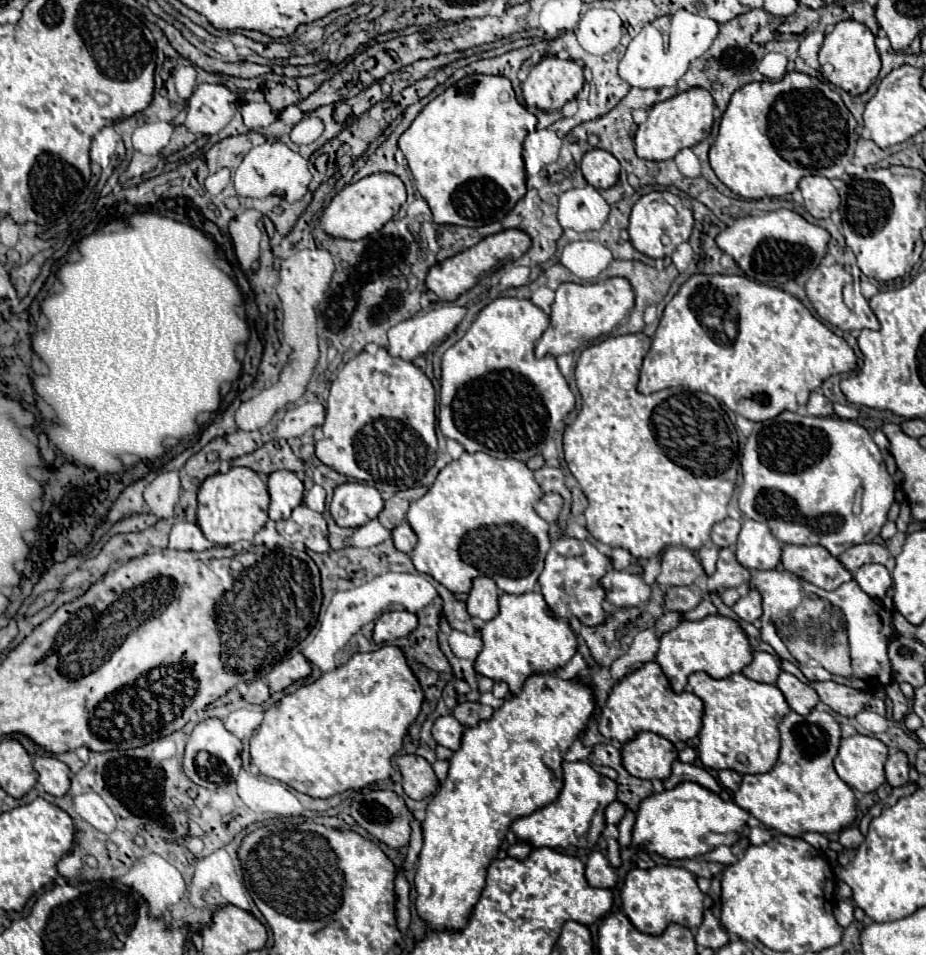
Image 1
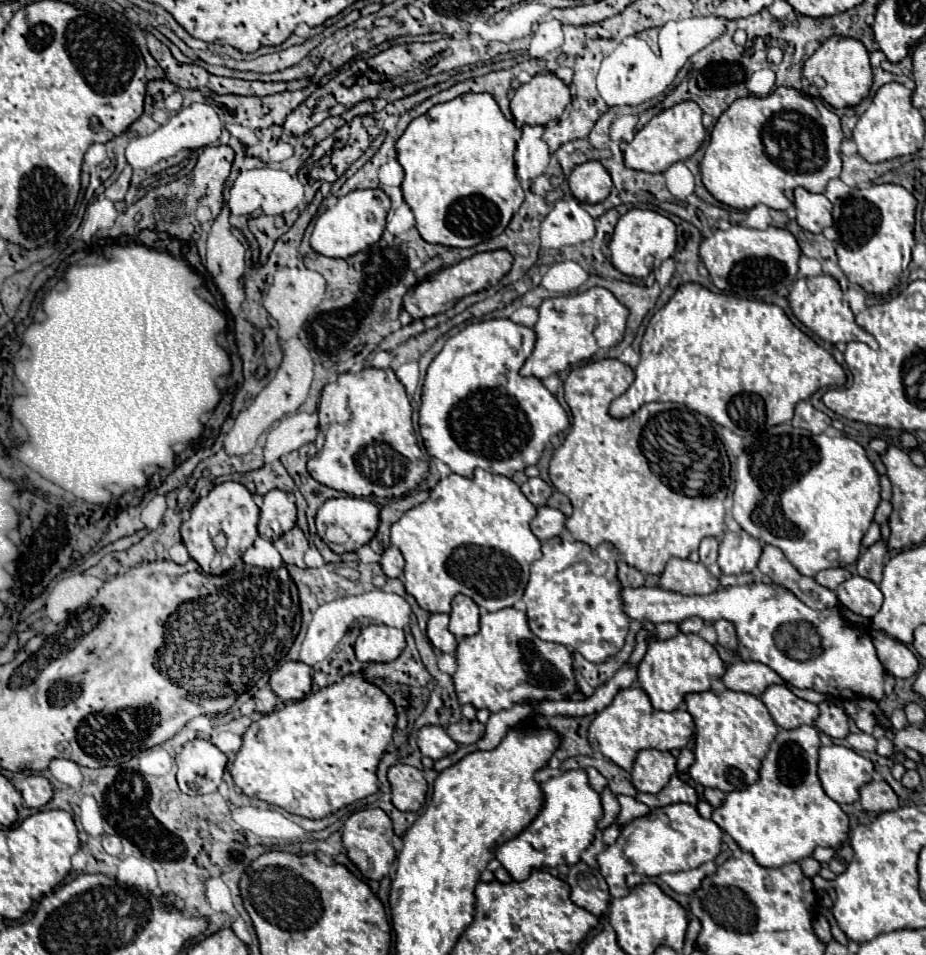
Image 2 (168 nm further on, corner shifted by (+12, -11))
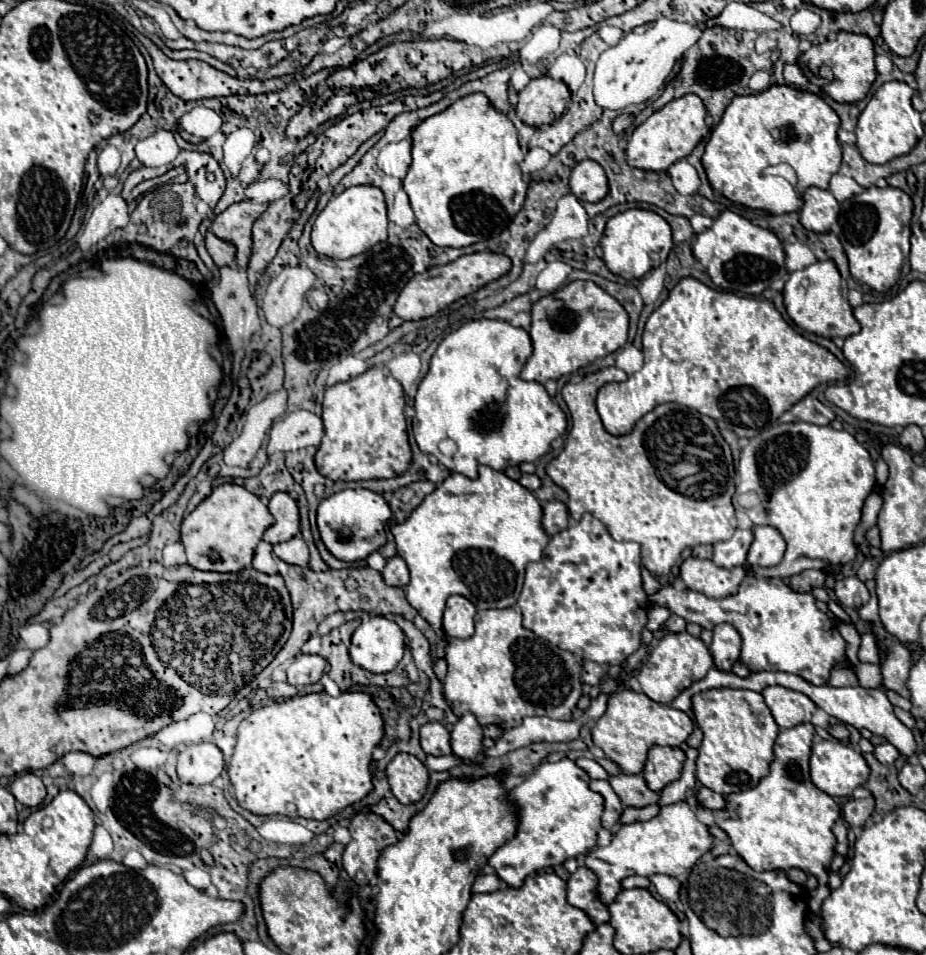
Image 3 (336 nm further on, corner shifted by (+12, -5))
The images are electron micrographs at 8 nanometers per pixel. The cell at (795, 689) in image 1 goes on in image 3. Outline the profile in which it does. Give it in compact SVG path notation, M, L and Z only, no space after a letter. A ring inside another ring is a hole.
M767 686L761 694L779 728L793 728L797 724L809 722L817 710L811 698L783 686Z

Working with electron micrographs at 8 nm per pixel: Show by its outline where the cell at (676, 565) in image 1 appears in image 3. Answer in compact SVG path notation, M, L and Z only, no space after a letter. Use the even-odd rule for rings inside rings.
M687 558L681 562L681 580L687 584L687 588L695 592L703 592L711 598L723 598L737 592L739 584L747 576L745 566L735 568L721 568L715 566L711 560L699 560L699 558Z

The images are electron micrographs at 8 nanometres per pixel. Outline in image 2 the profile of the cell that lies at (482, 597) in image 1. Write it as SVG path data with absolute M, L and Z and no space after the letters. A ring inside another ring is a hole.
M457 594L451 602L449 630L455 636L473 636L479 632L479 606L465 594Z

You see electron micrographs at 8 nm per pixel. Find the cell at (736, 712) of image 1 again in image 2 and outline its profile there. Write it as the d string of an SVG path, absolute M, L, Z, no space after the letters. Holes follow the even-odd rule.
M709 690L701 694L687 694L685 704L687 712L695 720L695 762L689 768L689 776L703 786L719 788L723 792L743 790L757 782L761 760L777 734L777 724L771 714L767 714L763 700L735 690Z

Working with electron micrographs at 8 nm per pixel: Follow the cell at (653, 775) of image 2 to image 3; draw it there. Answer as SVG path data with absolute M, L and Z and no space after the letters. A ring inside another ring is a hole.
M653 746L643 770L643 778L653 792L661 792L667 784L675 782L681 776L685 762L685 752L681 748Z

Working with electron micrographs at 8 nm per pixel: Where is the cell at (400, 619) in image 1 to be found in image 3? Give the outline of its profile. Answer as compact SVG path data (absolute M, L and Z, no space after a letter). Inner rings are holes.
M373 616L363 622L351 640L351 660L373 674L391 672L405 652L403 630L385 616Z

